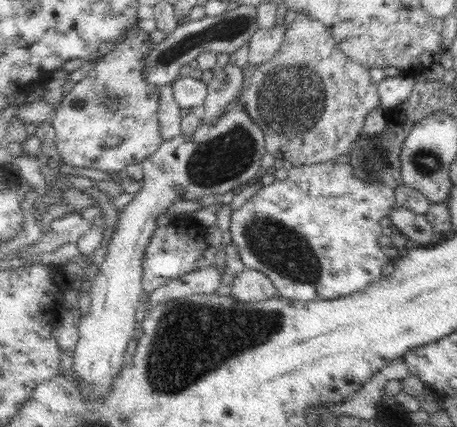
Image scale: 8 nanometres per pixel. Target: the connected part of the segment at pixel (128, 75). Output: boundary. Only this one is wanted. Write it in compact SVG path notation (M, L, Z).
M134 25L123 40L106 55L96 59L96 67L87 77L76 82L72 91L62 98L58 113L50 126L55 132L55 141L64 164L100 171L122 171L128 164L142 164L148 155L152 155L160 147L163 141L157 119L159 88L146 84L142 78L142 59L152 45L148 34Z

